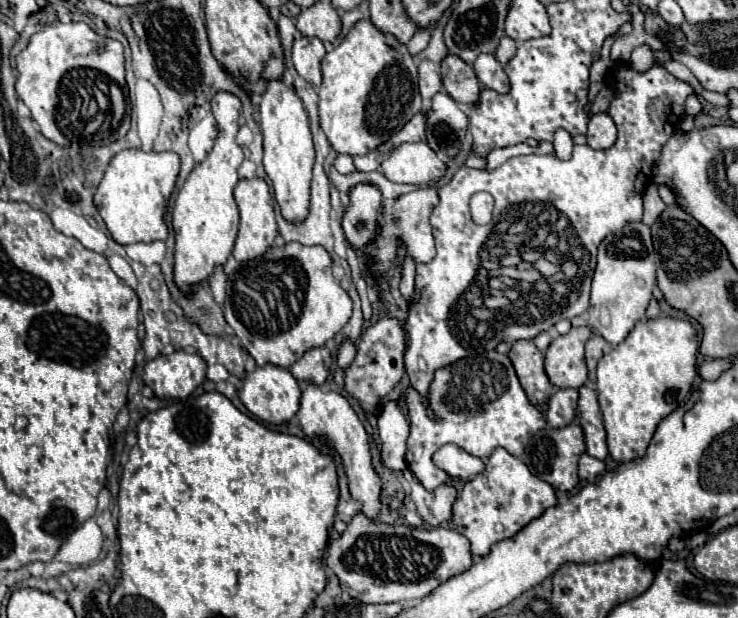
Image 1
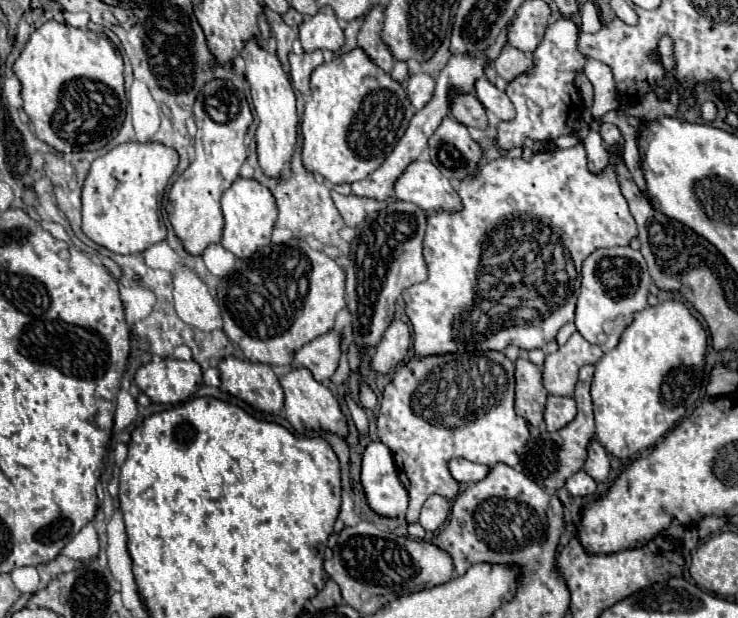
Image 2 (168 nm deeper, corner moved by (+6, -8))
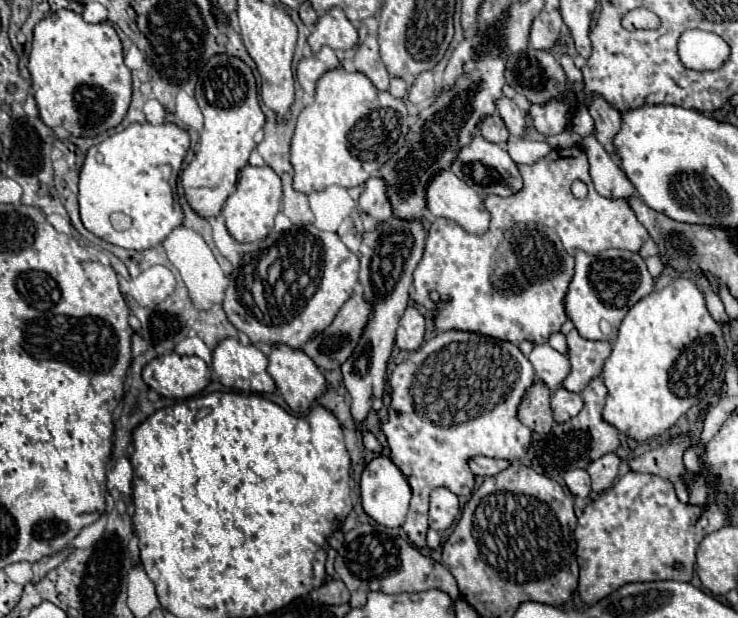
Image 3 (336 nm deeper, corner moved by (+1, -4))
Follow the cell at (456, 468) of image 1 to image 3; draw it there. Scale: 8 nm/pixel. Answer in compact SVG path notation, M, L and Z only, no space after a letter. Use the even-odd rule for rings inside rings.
M476 456L470 460L470 470L476 476L494 476L510 466L508 460L498 460L498 458L486 458L486 456Z

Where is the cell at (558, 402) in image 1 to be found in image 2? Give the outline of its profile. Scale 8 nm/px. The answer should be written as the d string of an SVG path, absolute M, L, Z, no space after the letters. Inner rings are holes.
M549 396L545 404L545 424L549 432L557 432L567 426L577 414L575 400L567 396Z

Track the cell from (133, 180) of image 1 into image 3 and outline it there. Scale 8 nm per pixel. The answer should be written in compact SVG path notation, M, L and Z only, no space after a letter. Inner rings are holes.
M134 122L122 132L108 136L104 142L90 146L78 182L80 218L84 228L106 242L128 250L148 250L158 246L184 220L182 208L174 204L172 186L188 146L188 132L172 122ZM112 212L130 214L132 228L124 232L114 230L110 222Z

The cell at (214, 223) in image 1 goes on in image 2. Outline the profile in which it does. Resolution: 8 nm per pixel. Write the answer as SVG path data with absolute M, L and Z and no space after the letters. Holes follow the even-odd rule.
M231 80L207 82L195 100L193 112L197 122L195 160L175 180L169 192L167 214L183 248L191 256L201 256L209 244L221 242L221 230L225 226L221 214L221 196L239 178L239 168L247 158L245 134L253 122L253 116L243 90Z

